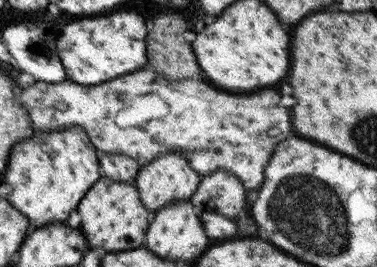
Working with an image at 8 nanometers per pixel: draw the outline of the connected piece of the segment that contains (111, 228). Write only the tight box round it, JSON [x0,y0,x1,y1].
[76,177,150,251]

